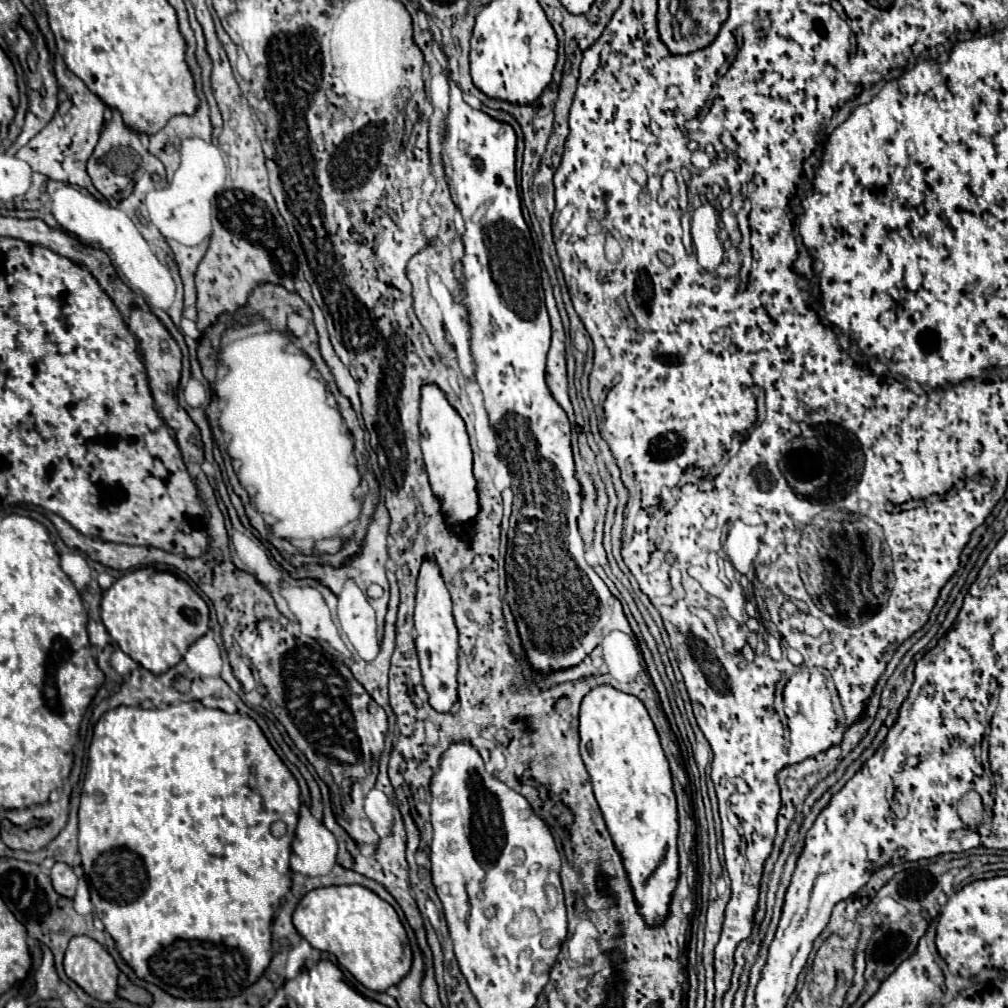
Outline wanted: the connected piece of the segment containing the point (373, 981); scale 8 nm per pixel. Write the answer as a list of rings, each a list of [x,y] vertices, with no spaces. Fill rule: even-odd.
[[[339,885],[309,891],[293,913],[293,925],[311,947],[333,953],[337,961],[371,991],[387,991],[411,969],[413,953],[397,911],[363,885]]]

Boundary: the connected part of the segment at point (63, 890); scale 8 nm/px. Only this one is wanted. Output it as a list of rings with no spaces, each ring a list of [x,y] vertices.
[[[55,863],[51,869],[51,881],[53,881],[53,889],[63,895],[63,897],[73,897],[75,889],[77,889],[77,875],[73,873],[73,869],[65,863]]]

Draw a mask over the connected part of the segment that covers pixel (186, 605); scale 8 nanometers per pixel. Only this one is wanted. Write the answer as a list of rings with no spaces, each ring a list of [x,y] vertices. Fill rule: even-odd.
[[[143,567],[125,573],[103,593],[101,621],[123,653],[153,675],[161,675],[183,659],[193,641],[207,633],[209,607],[187,581],[167,571]]]

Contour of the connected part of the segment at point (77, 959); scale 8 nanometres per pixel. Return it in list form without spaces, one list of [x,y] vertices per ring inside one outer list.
[[[73,937],[63,961],[65,973],[83,991],[99,1001],[117,999],[119,969],[101,943],[91,937]]]

